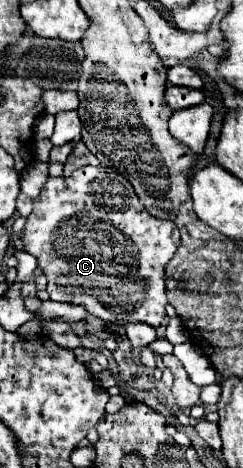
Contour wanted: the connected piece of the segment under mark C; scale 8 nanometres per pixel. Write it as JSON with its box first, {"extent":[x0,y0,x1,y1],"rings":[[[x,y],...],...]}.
{"extent":[22,166,180,328],"rings":[[[84,166],[74,170],[70,178],[50,176],[40,198],[34,200],[34,210],[26,220],[22,242],[48,278],[46,290],[50,300],[84,306],[86,312],[118,326],[144,322],[158,328],[166,324],[168,300],[164,266],[180,246],[180,232],[174,222],[150,216],[134,194],[130,182],[112,168]]]}

